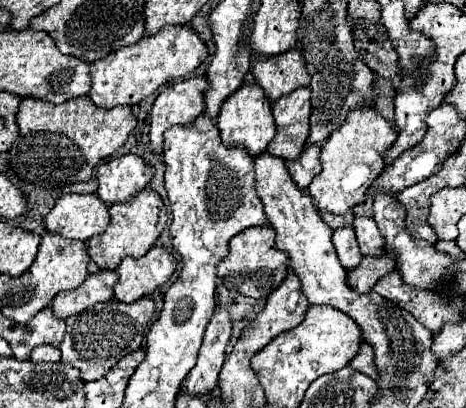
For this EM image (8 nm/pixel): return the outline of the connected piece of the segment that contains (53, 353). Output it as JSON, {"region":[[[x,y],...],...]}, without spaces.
{"region":[[[39,345],[31,351],[29,359],[33,363],[45,363],[45,361],[59,361],[61,359],[61,351],[53,345]]]}

